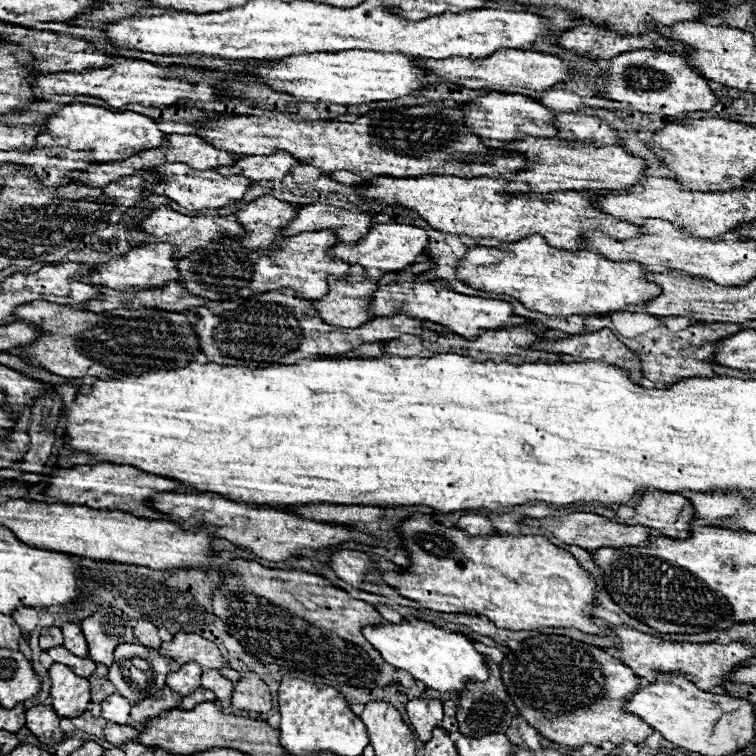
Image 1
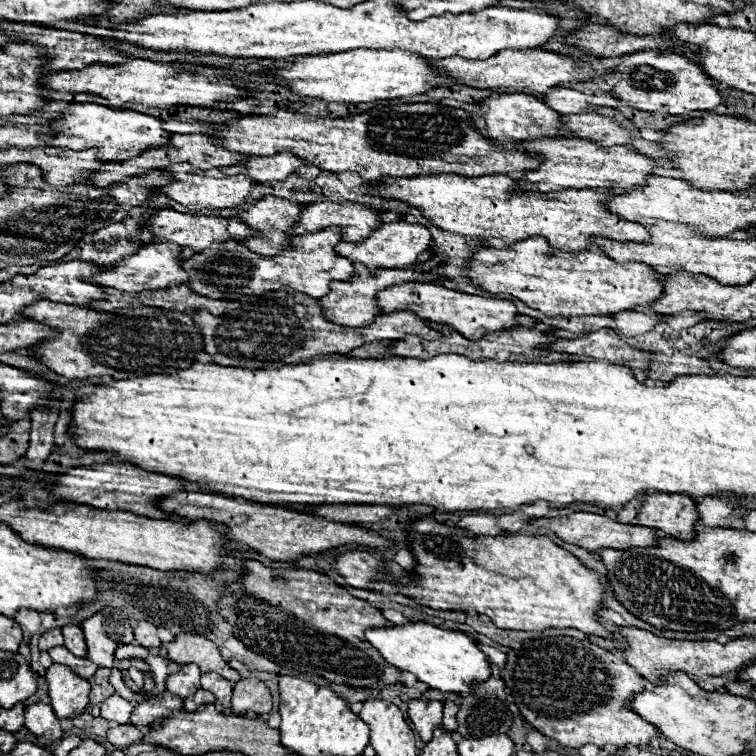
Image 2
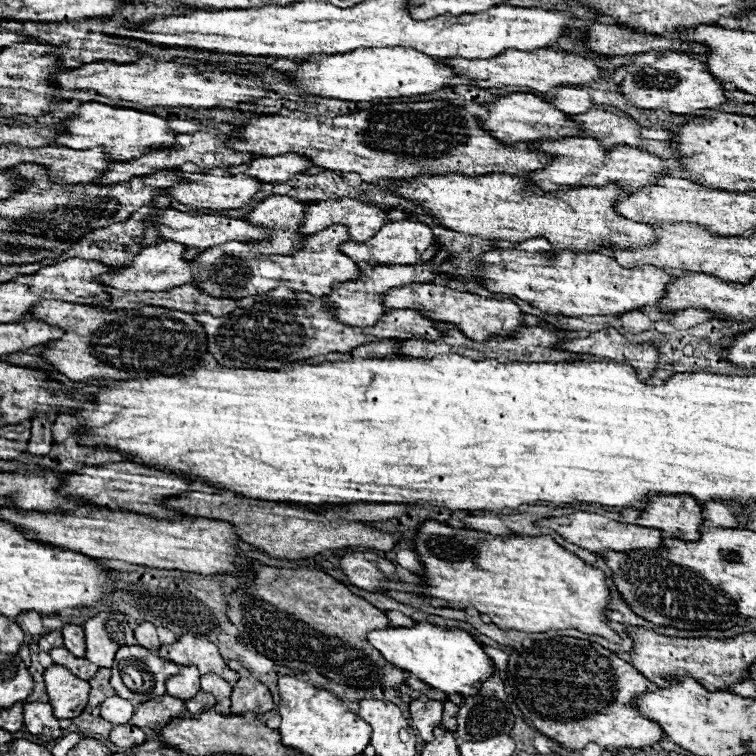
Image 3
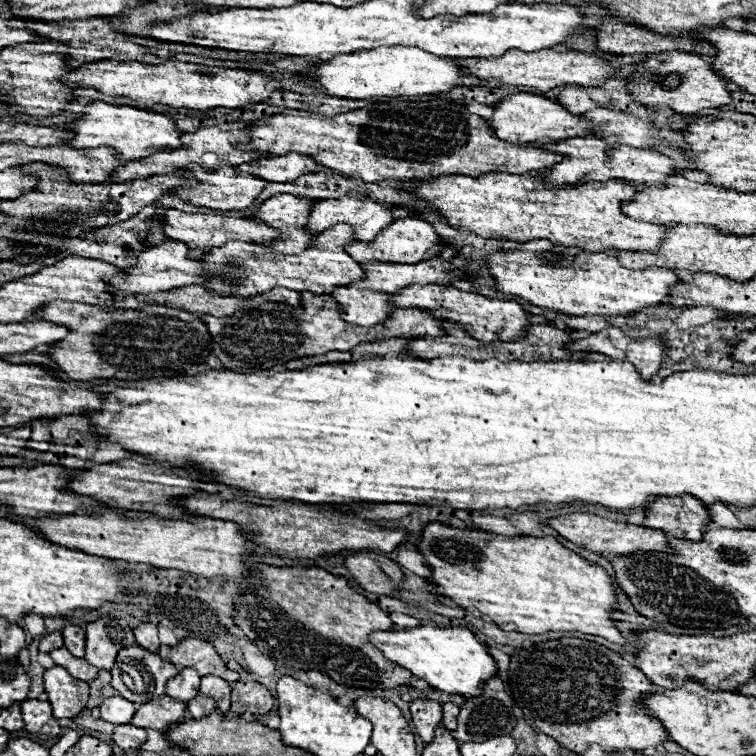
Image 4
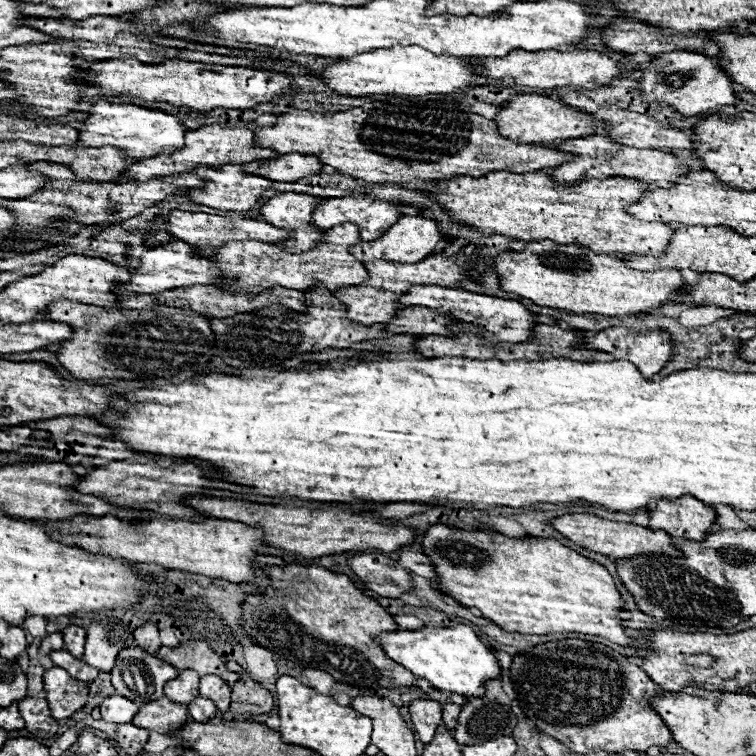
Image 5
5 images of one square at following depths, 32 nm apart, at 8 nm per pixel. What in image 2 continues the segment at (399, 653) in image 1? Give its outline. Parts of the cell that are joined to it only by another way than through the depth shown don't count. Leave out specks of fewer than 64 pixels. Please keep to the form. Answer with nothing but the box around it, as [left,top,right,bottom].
[366,622,490,692]

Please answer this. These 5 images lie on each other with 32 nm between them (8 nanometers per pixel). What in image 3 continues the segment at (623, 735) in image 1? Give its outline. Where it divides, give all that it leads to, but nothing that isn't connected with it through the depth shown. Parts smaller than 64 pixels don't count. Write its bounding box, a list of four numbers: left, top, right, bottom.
[506,638,664,750]

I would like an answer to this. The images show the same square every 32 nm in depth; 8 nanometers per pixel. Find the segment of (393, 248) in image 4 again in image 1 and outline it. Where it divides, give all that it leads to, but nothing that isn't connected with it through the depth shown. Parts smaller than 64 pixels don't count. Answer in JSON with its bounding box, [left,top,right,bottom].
[330,224,428,280]

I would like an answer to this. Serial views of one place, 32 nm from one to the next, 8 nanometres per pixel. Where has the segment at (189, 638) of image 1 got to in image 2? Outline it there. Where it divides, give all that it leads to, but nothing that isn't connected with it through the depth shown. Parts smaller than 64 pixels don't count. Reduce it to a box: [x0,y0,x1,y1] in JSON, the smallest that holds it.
[160,634,240,684]

